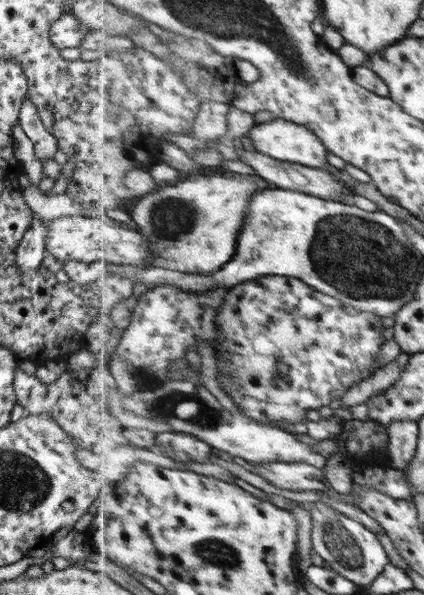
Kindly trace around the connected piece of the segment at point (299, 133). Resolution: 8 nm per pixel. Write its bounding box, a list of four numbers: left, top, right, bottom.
[246,118,328,169]

